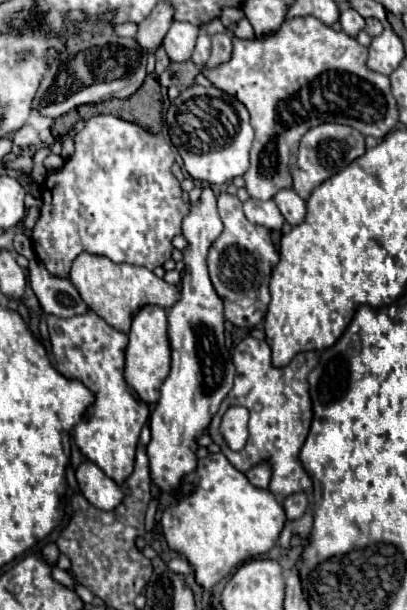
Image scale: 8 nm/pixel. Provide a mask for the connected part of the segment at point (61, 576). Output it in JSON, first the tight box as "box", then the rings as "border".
{"box":[52,567,75,590],"border":[[[54,567],[52,570],[52,577],[57,582],[63,584],[65,587],[74,590],[75,580],[67,571],[61,570],[58,567]]]}

